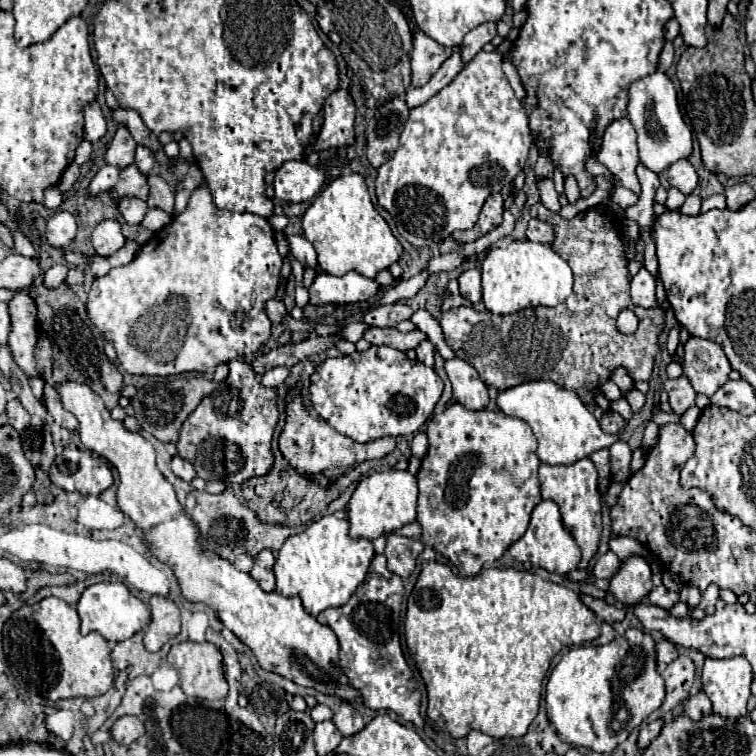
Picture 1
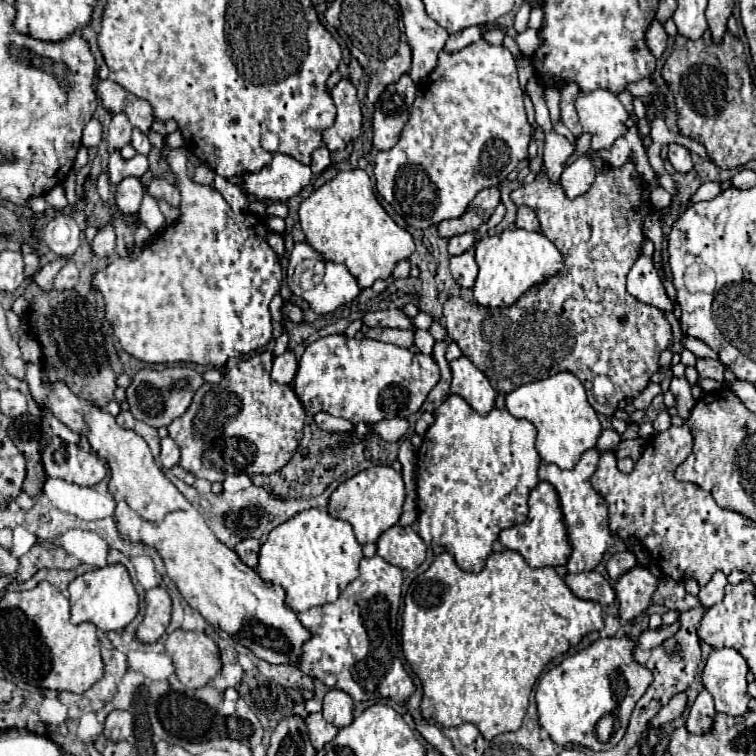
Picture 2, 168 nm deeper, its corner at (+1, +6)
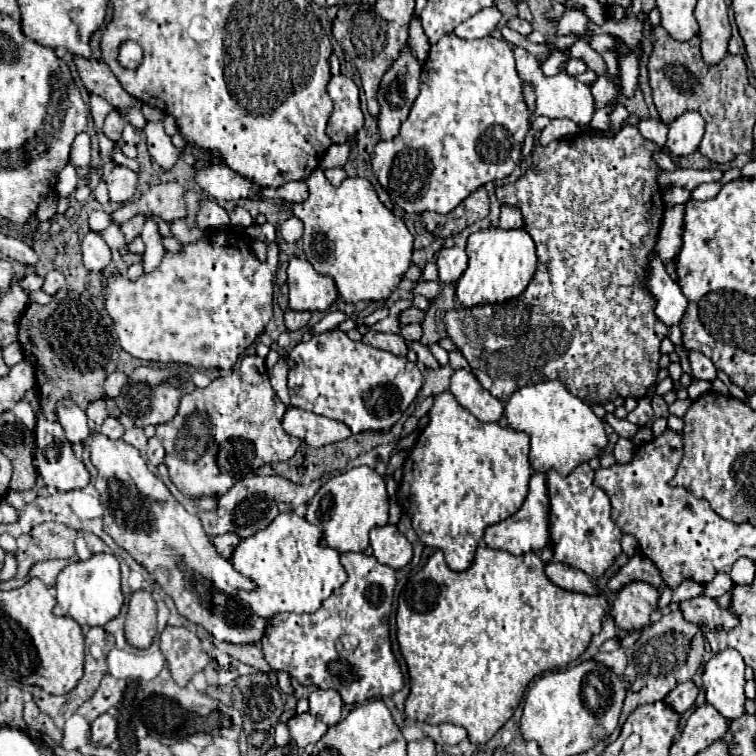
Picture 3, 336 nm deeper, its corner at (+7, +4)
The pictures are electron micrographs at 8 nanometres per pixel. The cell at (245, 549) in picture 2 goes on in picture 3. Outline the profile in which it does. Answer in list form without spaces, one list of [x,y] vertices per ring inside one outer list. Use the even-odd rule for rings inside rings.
[[[228,532],[228,534],[216,536],[212,542],[214,542],[214,546],[216,546],[216,550],[218,550],[218,554],[220,554],[222,558],[232,560],[232,548],[236,548],[236,544],[240,544],[240,538],[238,538],[236,534]]]

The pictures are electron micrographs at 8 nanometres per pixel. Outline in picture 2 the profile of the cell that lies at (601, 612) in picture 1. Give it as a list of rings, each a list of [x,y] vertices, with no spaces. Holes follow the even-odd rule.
[[[594,570],[592,572],[578,572],[578,574],[568,572],[564,576],[564,582],[582,600],[596,600],[602,606],[608,606],[614,602],[614,590],[600,572],[594,572]]]

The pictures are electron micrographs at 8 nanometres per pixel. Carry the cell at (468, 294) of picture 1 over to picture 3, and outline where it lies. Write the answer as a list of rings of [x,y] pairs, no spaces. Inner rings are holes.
[[[460,246],[454,248],[442,248],[438,252],[438,276],[446,284],[454,284],[464,274],[464,268],[468,268],[468,256],[466,250]]]

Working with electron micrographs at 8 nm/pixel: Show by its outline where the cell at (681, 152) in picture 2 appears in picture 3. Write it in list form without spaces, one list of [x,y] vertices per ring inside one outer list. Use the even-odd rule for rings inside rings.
[[[686,112],[670,124],[666,150],[668,154],[680,158],[698,150],[704,136],[704,120],[698,112]]]

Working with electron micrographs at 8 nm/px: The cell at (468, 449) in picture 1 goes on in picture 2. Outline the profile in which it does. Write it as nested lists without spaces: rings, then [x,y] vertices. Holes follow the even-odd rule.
[[[450,394],[444,404],[440,408],[434,410],[434,416],[436,416],[436,422],[428,428],[428,432],[424,434],[424,442],[422,446],[418,448],[418,462],[416,462],[416,508],[418,508],[418,534],[430,544],[440,544],[444,546],[456,560],[456,564],[466,570],[466,572],[480,572],[486,564],[486,558],[492,554],[492,544],[494,540],[498,538],[500,530],[504,528],[510,528],[510,526],[516,526],[518,522],[524,522],[526,520],[526,514],[528,514],[528,496],[530,496],[530,490],[538,484],[538,466],[540,466],[540,456],[534,448],[534,442],[536,442],[536,428],[532,422],[528,420],[518,420],[514,418],[508,410],[492,410],[490,414],[486,416],[478,416],[458,394]]]

